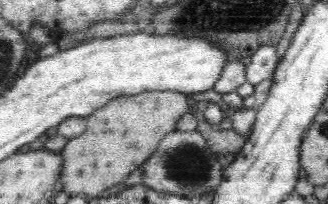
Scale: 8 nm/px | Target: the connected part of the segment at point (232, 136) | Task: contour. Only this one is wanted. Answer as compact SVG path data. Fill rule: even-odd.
M193 109L192 114L197 119L197 128L195 129L209 143L209 151L213 151L213 153L224 158L229 153L237 154L241 150L246 141L241 133L237 133L235 129L226 130L214 127L206 120L204 111L199 109Z

